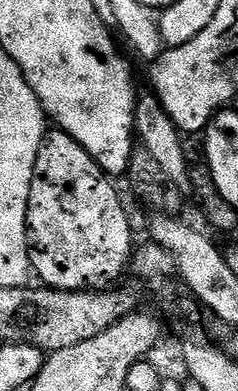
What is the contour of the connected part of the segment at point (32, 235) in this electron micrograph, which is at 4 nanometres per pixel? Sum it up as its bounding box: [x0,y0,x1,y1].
[27,131,133,293]

